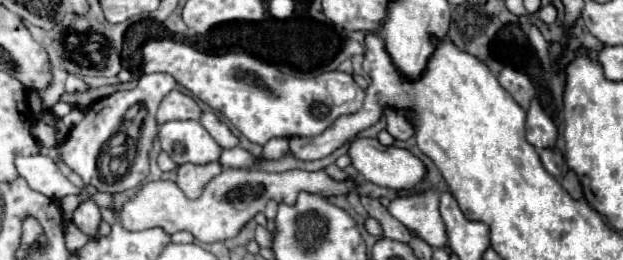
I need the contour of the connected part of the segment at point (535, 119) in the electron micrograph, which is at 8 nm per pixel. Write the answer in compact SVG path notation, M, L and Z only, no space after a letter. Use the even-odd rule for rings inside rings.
M537 100L531 102L531 108L529 108L529 112L527 112L525 128L527 128L527 140L529 140L537 150L555 148L555 142L557 142L557 126L555 126L553 120L541 110L541 106L539 106Z

